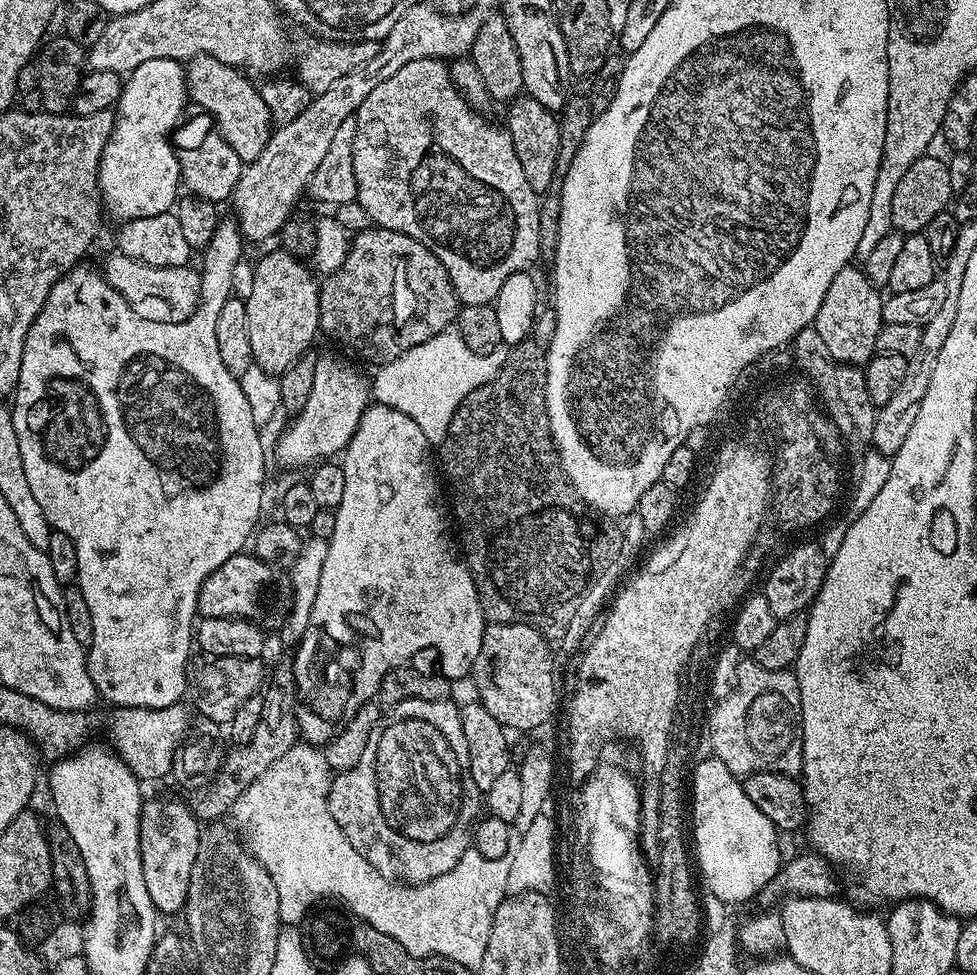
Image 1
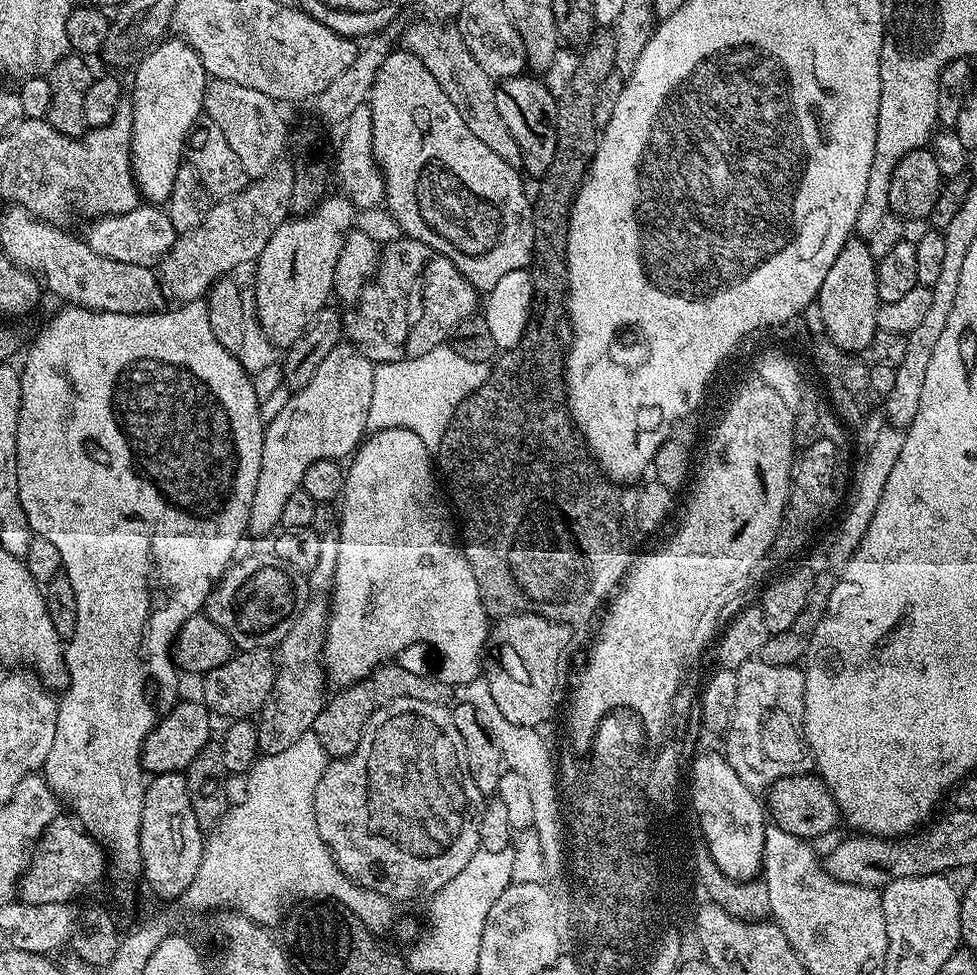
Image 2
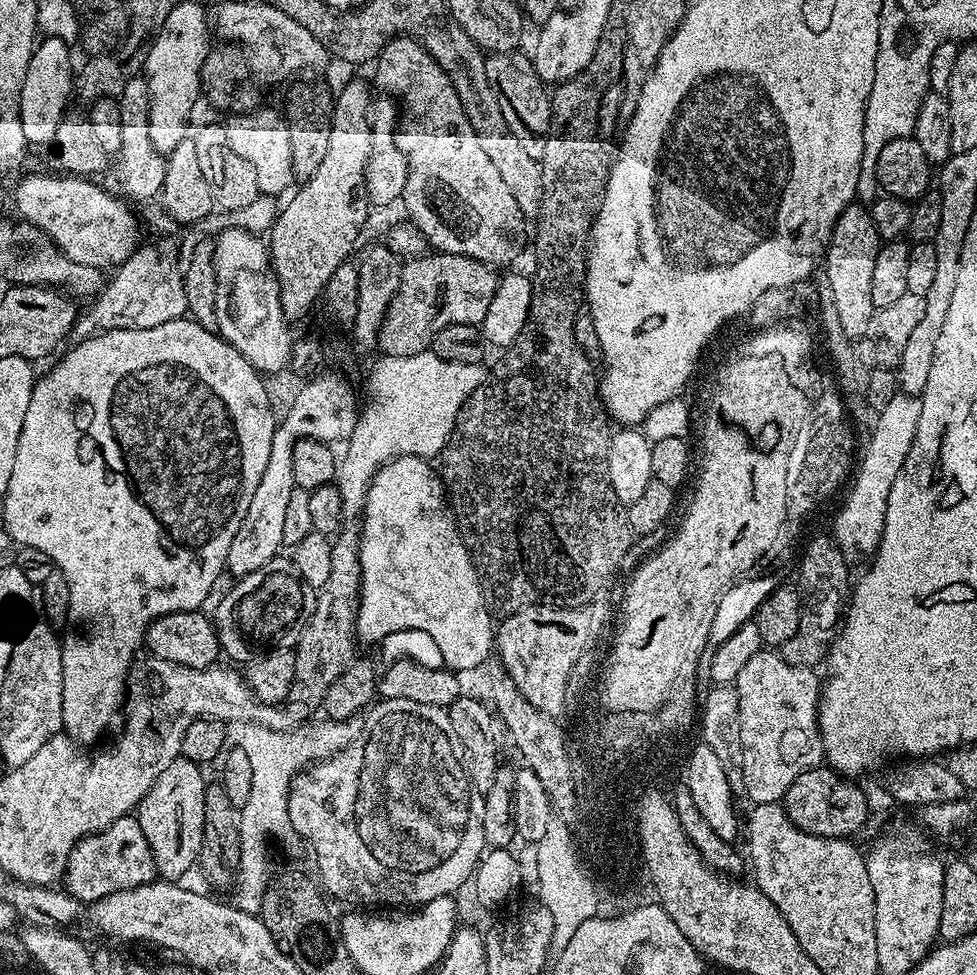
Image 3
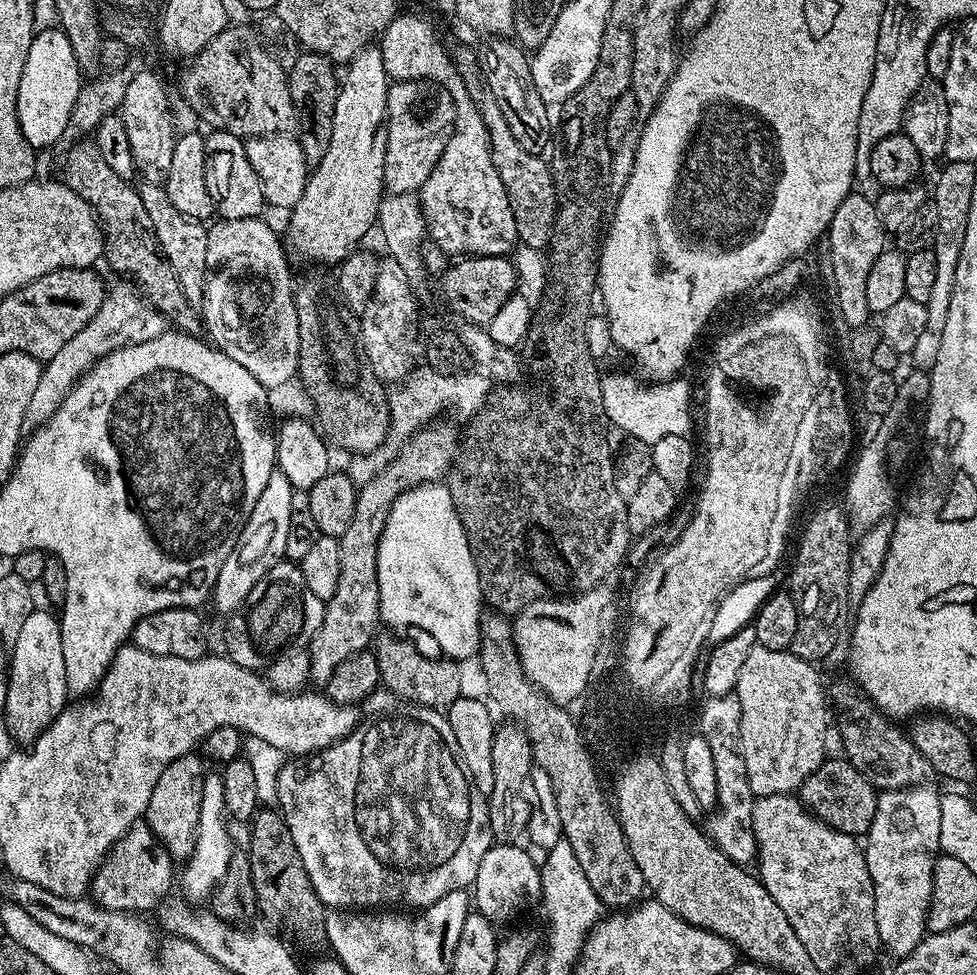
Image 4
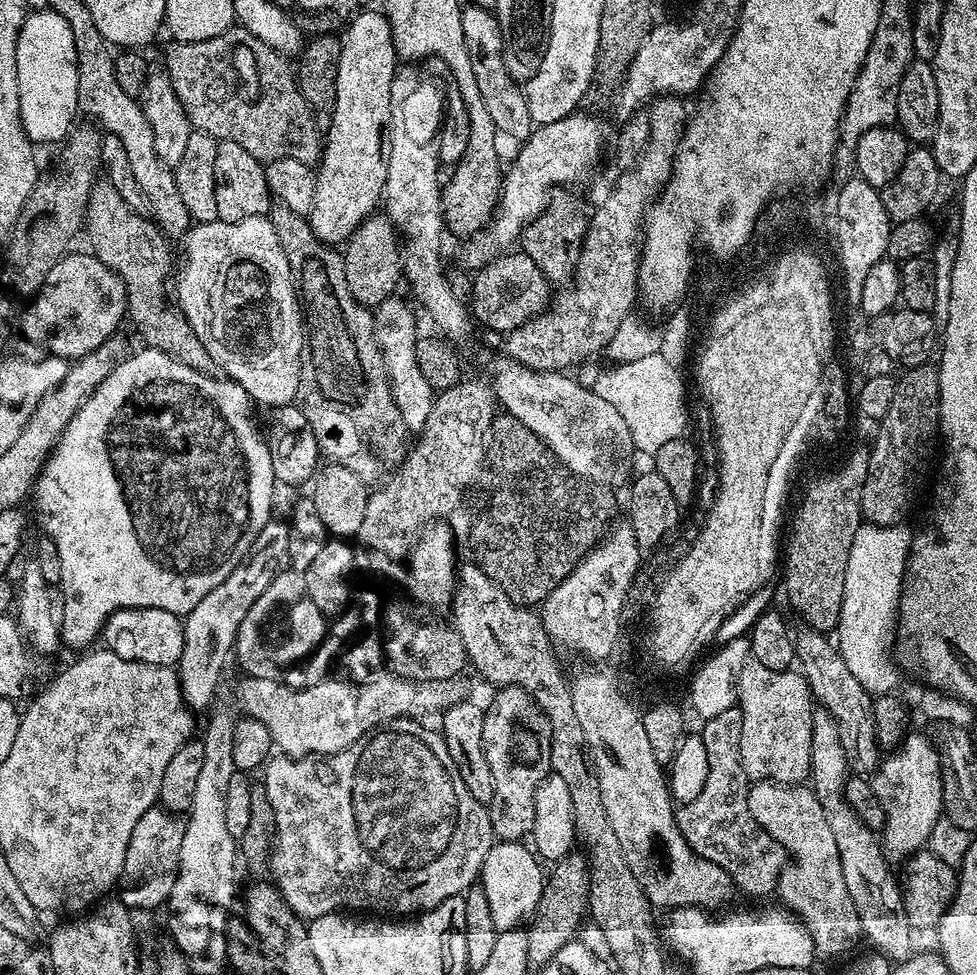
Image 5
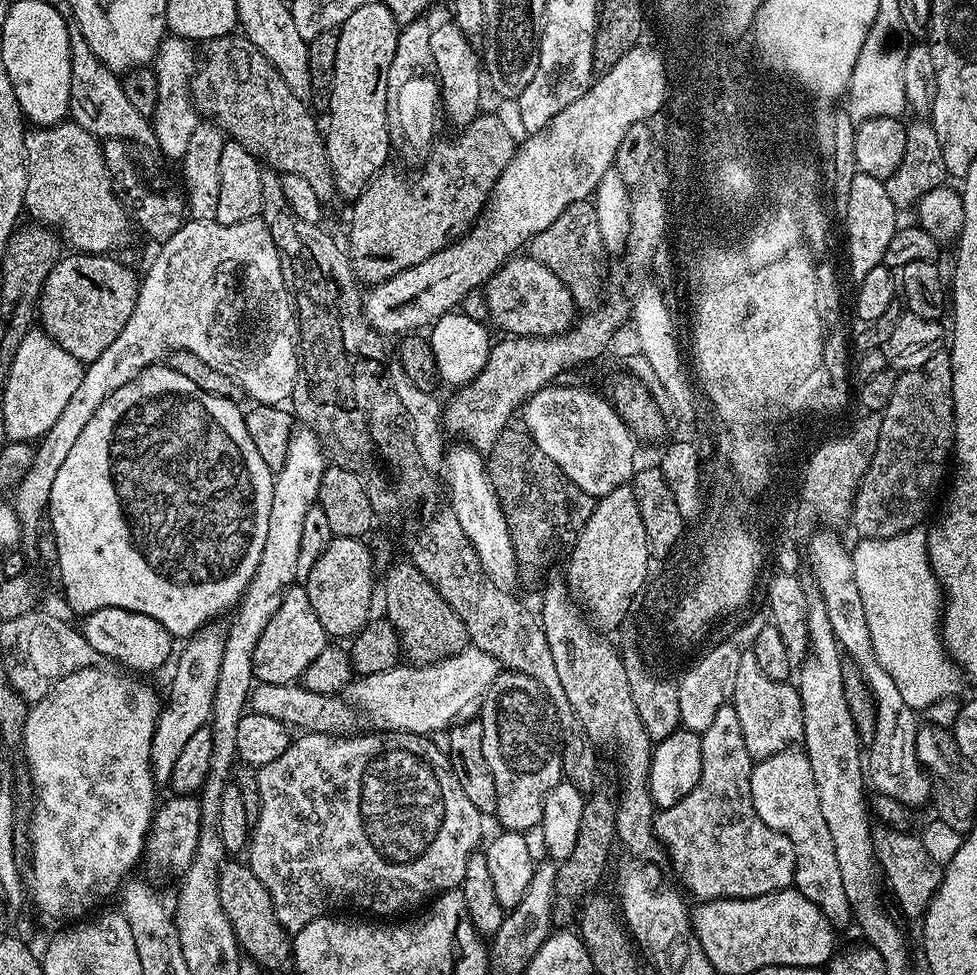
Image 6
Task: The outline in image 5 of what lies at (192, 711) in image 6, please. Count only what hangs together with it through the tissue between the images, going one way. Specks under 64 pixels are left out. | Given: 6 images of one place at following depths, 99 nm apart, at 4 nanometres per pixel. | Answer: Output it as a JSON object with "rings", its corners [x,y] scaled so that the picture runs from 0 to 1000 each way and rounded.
{"rings":[[[276,533],[265,546],[255,572],[247,575],[244,582],[236,586],[235,592],[215,605],[189,633],[186,675],[180,686],[184,695],[184,707],[193,727],[203,730],[210,725],[211,728],[218,721],[216,718],[221,710],[228,682],[236,676],[241,666],[244,642],[264,615],[264,610],[268,609],[279,595],[287,581],[285,578],[290,577],[294,567],[294,536]]]}

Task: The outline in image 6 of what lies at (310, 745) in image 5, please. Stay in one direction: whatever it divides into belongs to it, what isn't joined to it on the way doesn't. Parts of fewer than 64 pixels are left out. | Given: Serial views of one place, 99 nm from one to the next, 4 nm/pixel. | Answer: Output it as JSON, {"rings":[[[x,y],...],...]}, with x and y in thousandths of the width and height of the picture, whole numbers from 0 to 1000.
{"rings":[[[480,663],[469,671],[459,673],[454,677],[445,677],[443,681],[427,681],[425,683],[406,683],[391,691],[379,691],[367,694],[359,703],[358,711],[364,722],[385,742],[384,746],[398,751],[429,751],[431,753],[453,752],[468,741],[484,737],[491,729],[495,713],[510,692],[508,676],[497,671],[492,665]]]}

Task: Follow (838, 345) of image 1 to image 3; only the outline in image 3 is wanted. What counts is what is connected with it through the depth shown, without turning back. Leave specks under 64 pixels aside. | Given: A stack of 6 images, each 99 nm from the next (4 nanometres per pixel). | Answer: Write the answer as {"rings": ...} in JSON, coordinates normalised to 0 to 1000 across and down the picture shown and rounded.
{"rings":[[[873,207],[862,215],[860,227],[854,232],[852,243],[847,245],[845,271],[847,267],[847,297],[858,330],[866,344],[884,347],[894,339],[897,315],[890,306],[890,284],[895,277],[895,265],[899,265],[902,244],[893,227],[893,218],[887,212]]]}

